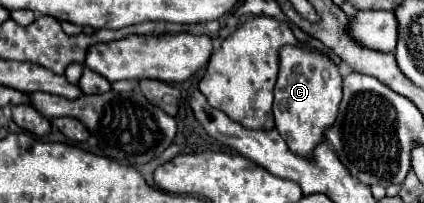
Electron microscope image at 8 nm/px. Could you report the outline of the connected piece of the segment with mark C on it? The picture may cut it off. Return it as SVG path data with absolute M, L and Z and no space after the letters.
M304 45L304 47L282 47L280 51L280 75L274 87L274 119L276 129L288 143L288 149L304 159L314 157L316 145L324 141L324 133L338 115L342 99L342 77L338 67L328 55Z

